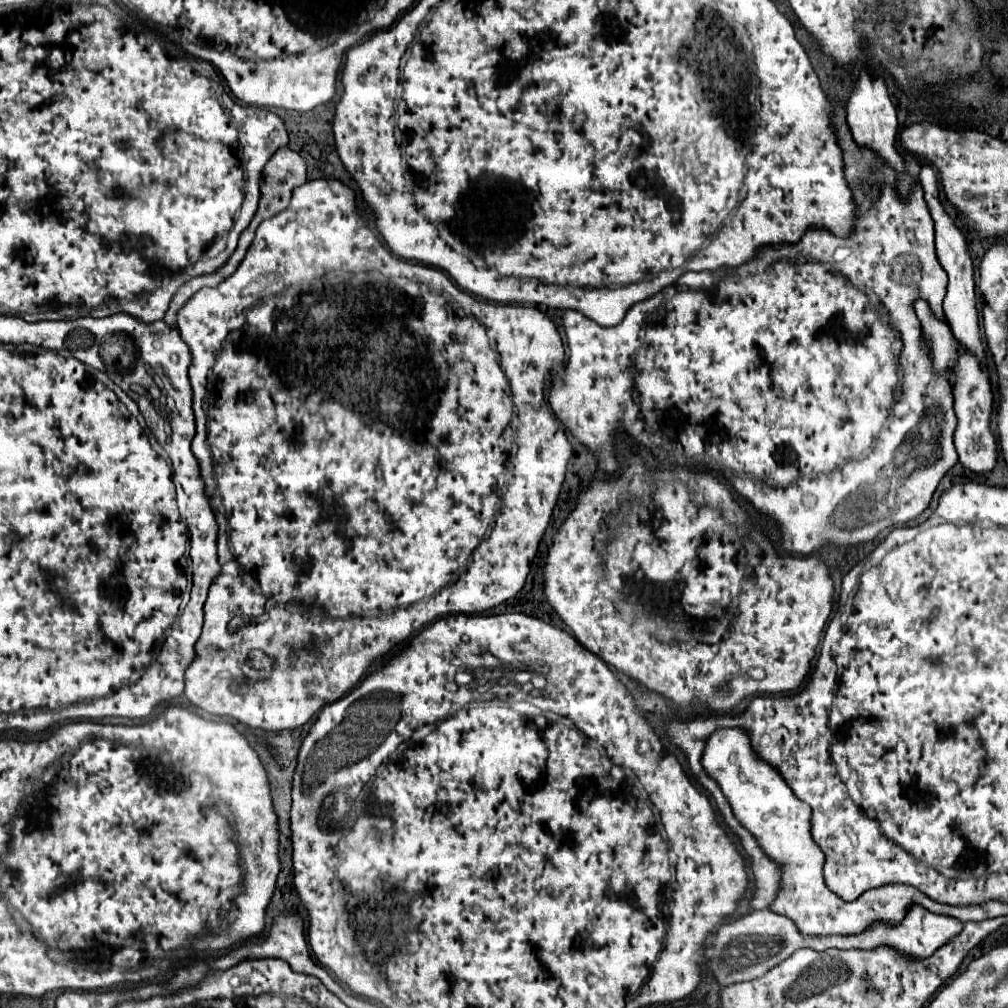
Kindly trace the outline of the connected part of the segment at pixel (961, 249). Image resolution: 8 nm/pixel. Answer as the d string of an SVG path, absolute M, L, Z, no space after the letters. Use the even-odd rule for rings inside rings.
M930 164L922 166L920 184L922 184L924 200L928 204L928 210L930 210L930 216L934 220L934 228L936 228L936 256L938 256L940 266L948 274L948 286L946 286L946 296L944 296L944 316L946 316L954 336L958 338L958 342L962 342L978 358L982 370L986 372L986 352L984 352L984 346L982 346L982 340L980 340L978 310L976 310L976 298L974 298L974 268L972 268L972 260L970 260L968 250L966 250L966 238L954 226L954 222L950 220L950 216L944 212L944 208L940 204L936 172Z

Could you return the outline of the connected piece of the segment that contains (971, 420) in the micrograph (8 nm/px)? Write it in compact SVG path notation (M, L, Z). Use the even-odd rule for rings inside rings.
M962 348L960 360L956 366L958 382L954 388L954 412L958 418L958 426L954 432L954 446L960 458L960 464L976 474L990 472L996 462L998 462L998 446L996 446L996 436L990 430L990 416L992 416L992 388L982 374L978 362L974 362L974 356Z

